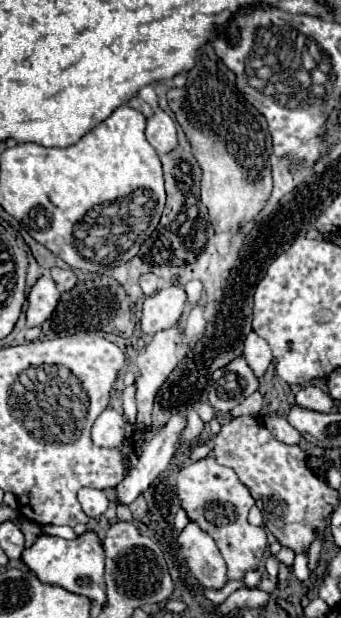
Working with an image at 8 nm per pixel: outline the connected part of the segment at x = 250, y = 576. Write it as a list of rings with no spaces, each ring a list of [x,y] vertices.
[[[251,569],[251,571],[247,571],[243,575],[243,583],[245,583],[247,589],[257,589],[259,583],[261,583],[261,579],[263,579],[263,573],[259,569]]]

